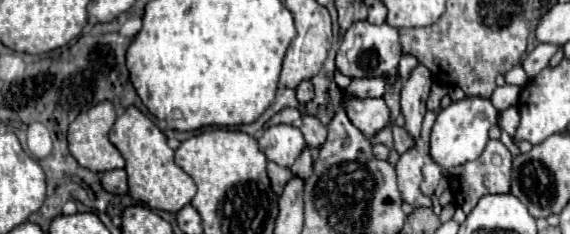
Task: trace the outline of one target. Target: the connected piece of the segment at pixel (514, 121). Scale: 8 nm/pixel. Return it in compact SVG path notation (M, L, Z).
M514 106L506 108L500 116L500 128L506 130L510 136L514 136L514 132L518 128L518 122L520 122L520 116L518 116L518 110Z

